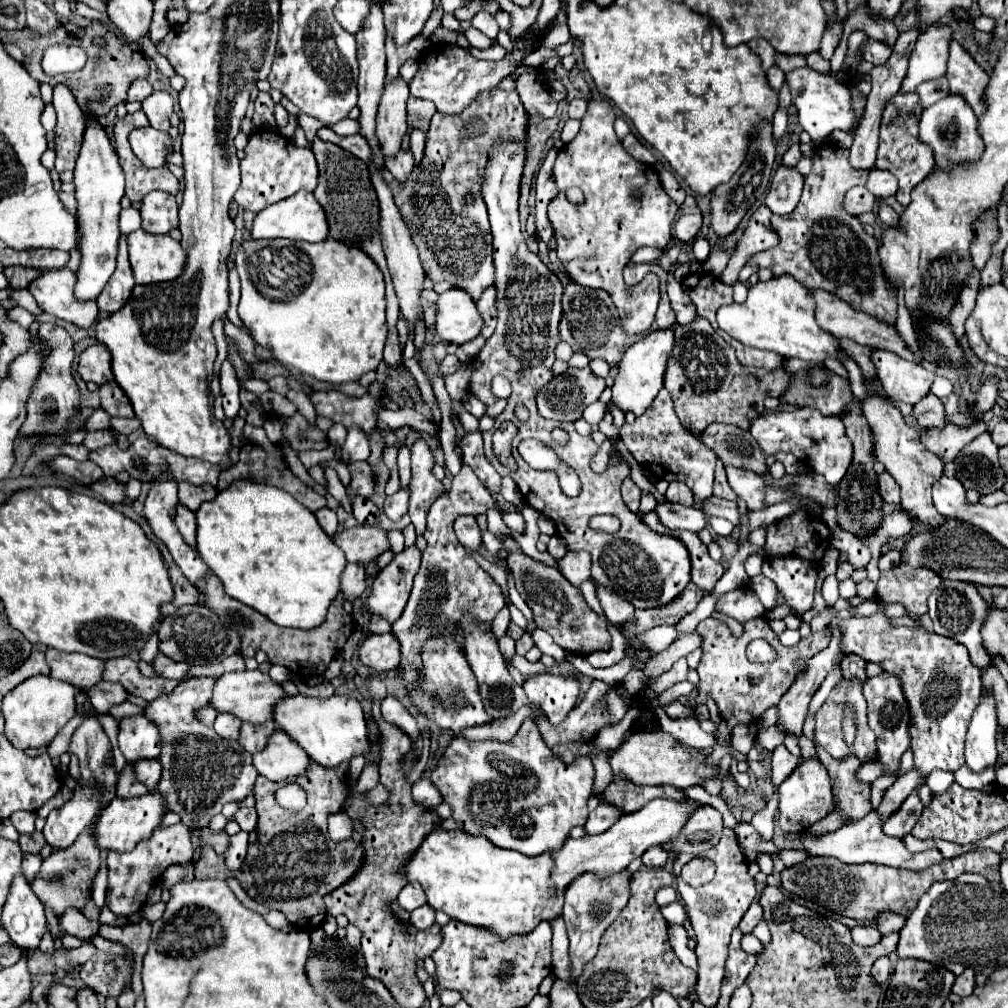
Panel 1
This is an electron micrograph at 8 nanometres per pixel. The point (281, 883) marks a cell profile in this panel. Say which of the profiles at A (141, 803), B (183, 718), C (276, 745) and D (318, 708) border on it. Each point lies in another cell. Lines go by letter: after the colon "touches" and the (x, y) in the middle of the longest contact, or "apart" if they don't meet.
A: apart
B: touches (254, 784)
C: touches (270, 779)
D: touches (328, 767)

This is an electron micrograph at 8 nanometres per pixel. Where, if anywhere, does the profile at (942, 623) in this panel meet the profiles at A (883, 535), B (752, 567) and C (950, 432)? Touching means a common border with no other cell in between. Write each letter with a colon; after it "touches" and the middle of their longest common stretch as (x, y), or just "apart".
A: apart
B: apart
C: apart

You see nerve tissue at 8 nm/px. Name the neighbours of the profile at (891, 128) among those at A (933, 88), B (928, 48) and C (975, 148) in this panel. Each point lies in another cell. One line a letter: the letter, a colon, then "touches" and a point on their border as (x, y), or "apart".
A: touches (918, 99)
B: touches (907, 92)
C: touches (923, 141)

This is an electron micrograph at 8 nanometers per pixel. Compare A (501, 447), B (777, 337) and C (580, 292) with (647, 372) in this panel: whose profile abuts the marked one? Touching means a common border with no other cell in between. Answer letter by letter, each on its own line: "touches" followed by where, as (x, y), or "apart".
A: apart
B: apart
C: touches (626, 349)

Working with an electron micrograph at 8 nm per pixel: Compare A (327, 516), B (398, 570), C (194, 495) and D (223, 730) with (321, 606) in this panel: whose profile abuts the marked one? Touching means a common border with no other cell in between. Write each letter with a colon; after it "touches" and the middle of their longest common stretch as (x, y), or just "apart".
A: touches (320, 526)
B: apart
C: touches (206, 500)
D: apart

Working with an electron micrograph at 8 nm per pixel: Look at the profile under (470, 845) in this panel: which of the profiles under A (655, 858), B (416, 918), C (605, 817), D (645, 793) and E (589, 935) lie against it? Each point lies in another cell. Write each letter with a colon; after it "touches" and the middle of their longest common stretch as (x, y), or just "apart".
A: touches (649, 847)
B: touches (430, 906)
C: touches (607, 829)
D: touches (651, 800)
E: touches (582, 873)

